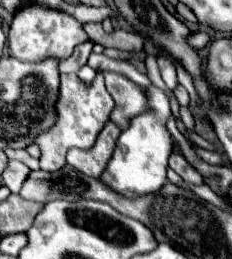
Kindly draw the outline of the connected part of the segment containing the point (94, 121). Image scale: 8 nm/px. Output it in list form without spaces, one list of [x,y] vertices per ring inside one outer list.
[[[98,72],[92,86],[84,86],[76,74],[62,74],[60,98],[56,102],[58,122],[52,130],[48,130],[48,134],[40,134],[40,138],[36,138],[36,144],[40,146],[42,152],[40,168],[46,172],[58,172],[64,166],[64,158],[70,148],[82,148],[82,150],[92,148],[100,130],[108,122],[112,110],[114,110],[114,102],[112,96],[106,94],[102,72]]]

